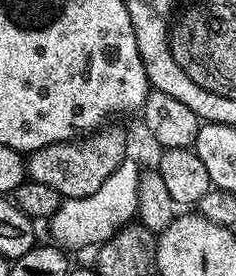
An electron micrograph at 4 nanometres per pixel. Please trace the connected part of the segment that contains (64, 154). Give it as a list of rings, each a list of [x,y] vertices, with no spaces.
[[[111,129],[84,140],[58,142],[30,151],[25,158],[26,177],[32,182],[45,184],[56,192],[61,192],[64,199],[93,196],[93,192],[97,192],[97,188],[101,188],[101,184],[105,184],[105,180],[109,180],[109,176],[113,176],[119,165],[129,158],[126,136]]]

